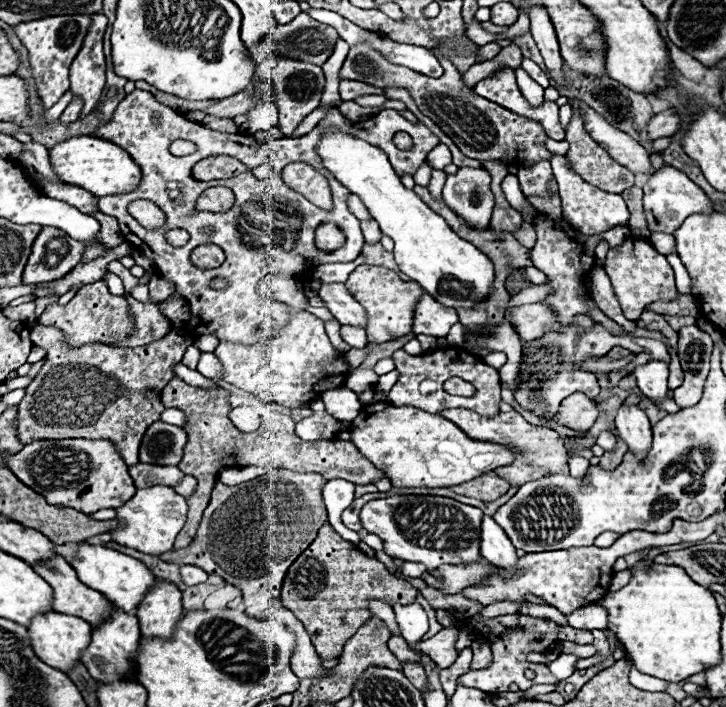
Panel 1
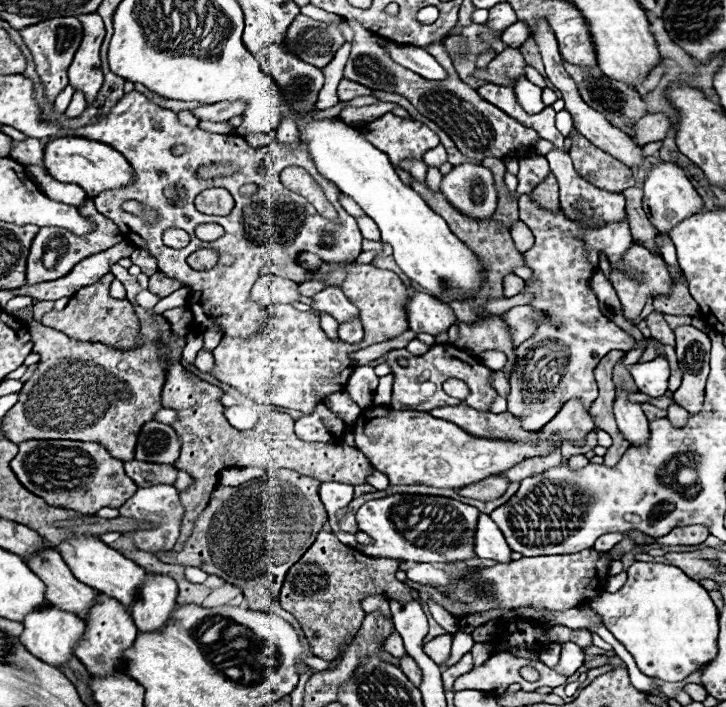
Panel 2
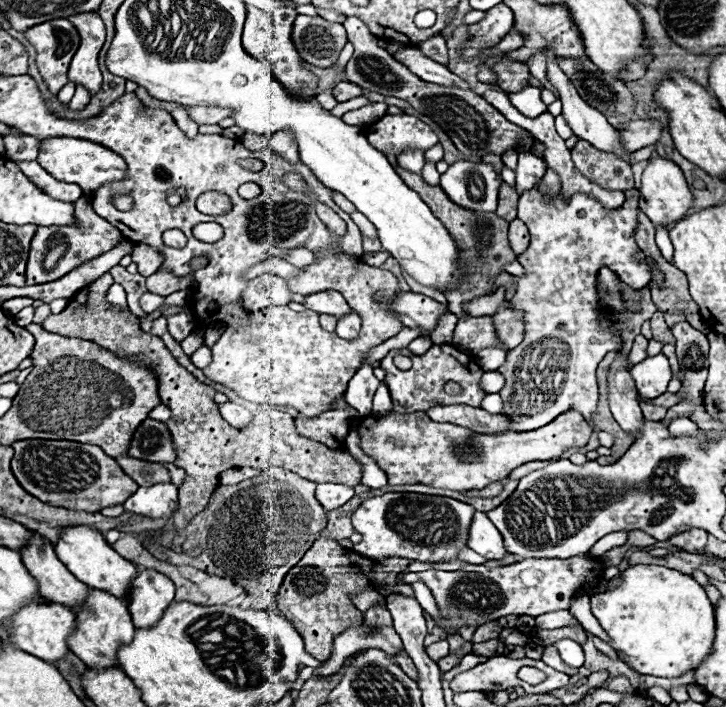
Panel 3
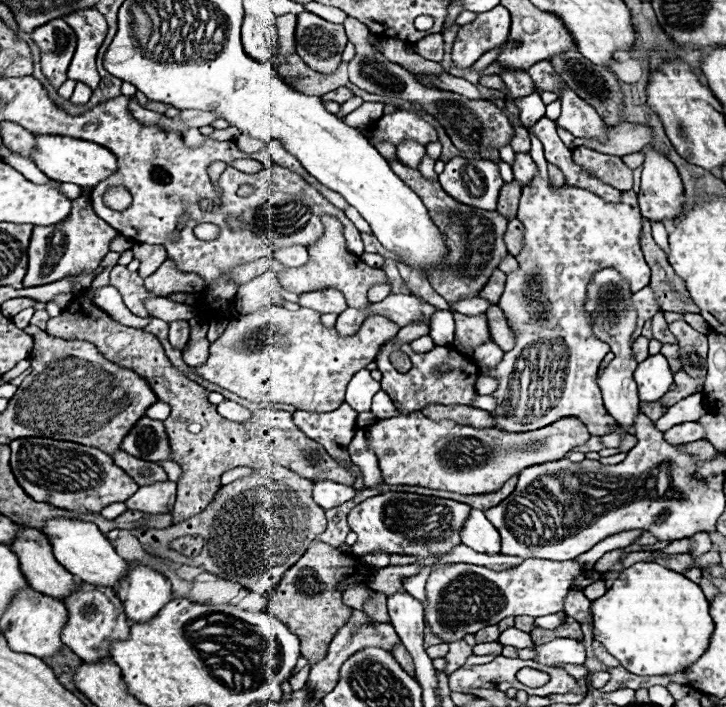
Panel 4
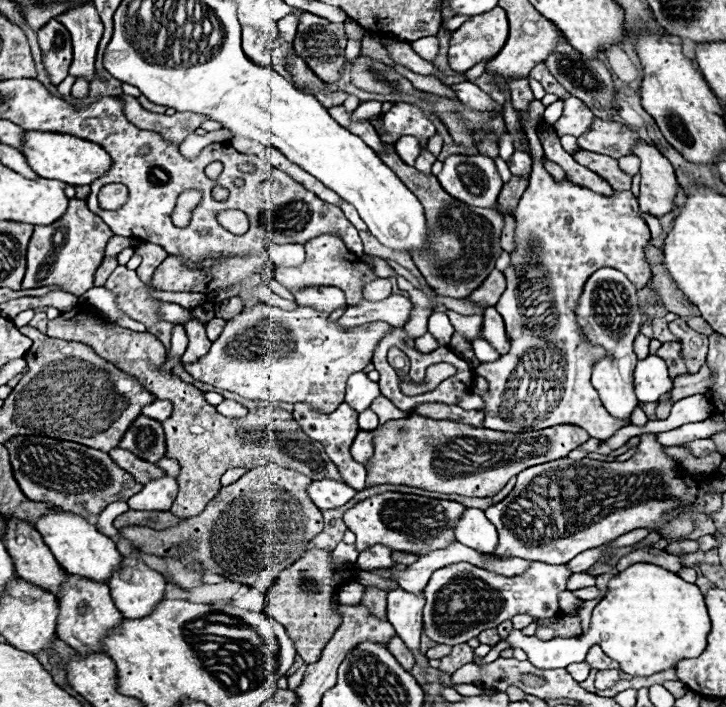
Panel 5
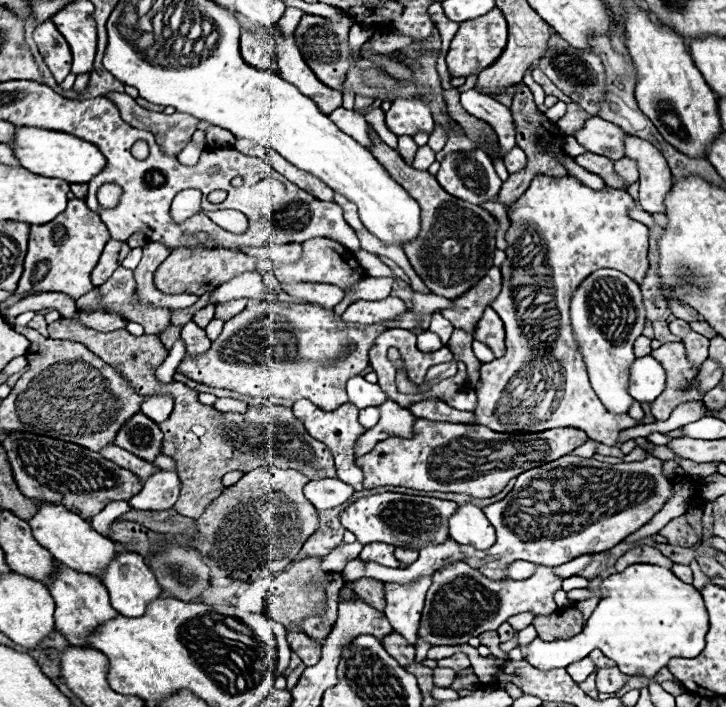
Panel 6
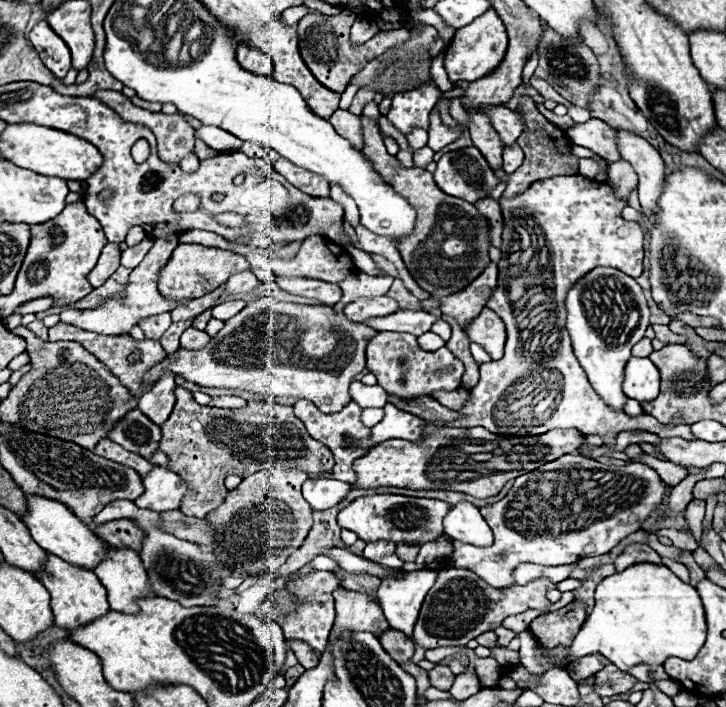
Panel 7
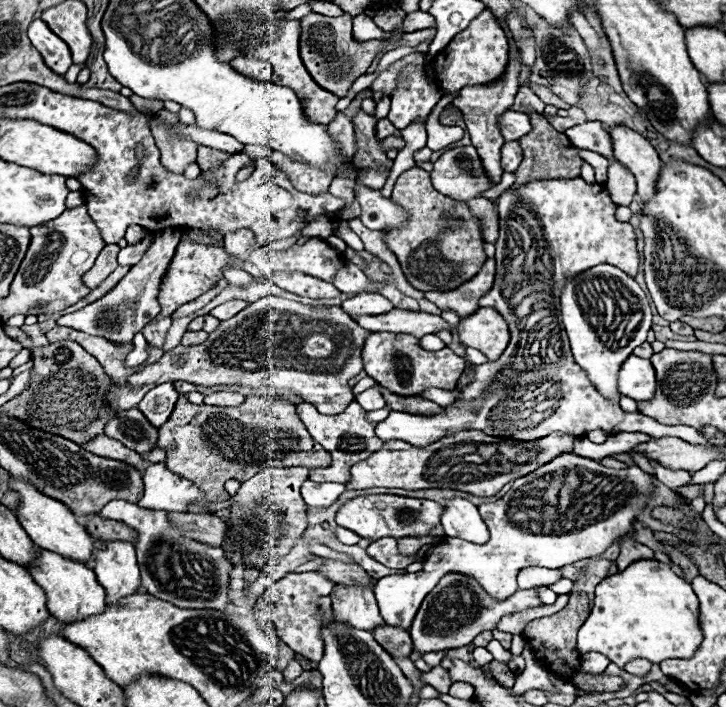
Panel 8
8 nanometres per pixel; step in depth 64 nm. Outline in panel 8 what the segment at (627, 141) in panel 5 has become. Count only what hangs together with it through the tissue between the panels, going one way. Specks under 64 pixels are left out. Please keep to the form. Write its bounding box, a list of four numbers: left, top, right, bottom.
[564,120,614,162]

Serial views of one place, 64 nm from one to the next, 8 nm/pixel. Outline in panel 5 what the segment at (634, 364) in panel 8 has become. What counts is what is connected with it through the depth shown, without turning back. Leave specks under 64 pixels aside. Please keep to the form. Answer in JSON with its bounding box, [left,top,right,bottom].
[634,356,673,402]

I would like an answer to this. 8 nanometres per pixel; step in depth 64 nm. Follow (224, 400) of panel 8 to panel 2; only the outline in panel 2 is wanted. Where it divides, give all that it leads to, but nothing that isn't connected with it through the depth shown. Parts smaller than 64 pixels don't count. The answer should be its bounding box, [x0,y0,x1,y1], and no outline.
[224,404,256,430]

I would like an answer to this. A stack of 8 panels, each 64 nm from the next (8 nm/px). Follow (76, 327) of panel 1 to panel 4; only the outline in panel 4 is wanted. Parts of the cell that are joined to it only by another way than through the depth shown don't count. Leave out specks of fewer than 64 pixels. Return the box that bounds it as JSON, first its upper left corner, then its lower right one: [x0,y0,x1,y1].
[46,268,356,524]

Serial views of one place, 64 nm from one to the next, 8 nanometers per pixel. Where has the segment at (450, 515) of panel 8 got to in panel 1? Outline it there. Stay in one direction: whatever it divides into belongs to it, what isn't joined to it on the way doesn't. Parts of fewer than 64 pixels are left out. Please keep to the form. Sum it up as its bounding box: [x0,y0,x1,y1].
[480,518,518,570]

